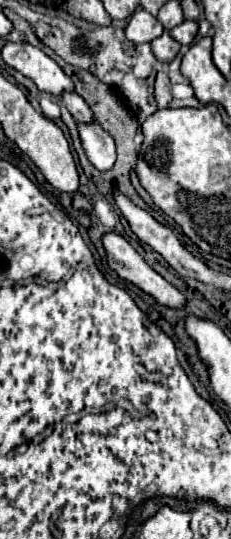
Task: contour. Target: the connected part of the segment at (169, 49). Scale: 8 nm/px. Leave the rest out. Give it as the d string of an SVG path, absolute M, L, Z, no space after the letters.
M164 32L164 34L162 34L158 40L154 40L150 46L152 46L152 54L154 54L160 62L172 62L172 60L176 58L178 50L180 50L180 44L178 44L174 38L170 38L168 32Z

